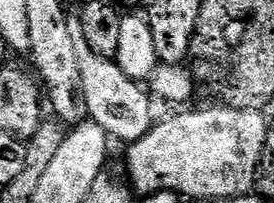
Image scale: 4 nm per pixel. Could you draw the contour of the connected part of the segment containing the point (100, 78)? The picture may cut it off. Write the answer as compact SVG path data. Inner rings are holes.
M78 18L69 19L69 34L73 38L73 50L77 50L77 62L81 62L81 86L85 86L85 106L89 120L101 126L115 140L132 142L149 134L157 116L151 113L152 97L148 89L140 81L130 80L112 57L102 56L91 49Z

